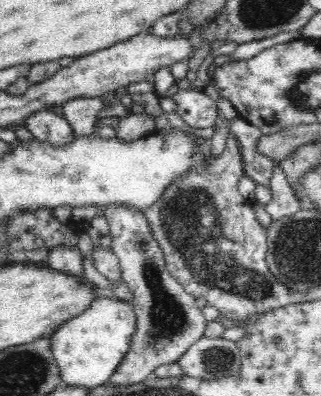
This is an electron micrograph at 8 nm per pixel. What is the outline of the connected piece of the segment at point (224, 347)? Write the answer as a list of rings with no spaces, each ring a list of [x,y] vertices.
[[[203,337],[179,358],[178,363],[187,376],[215,380],[239,372],[241,353],[237,344],[223,337]]]

